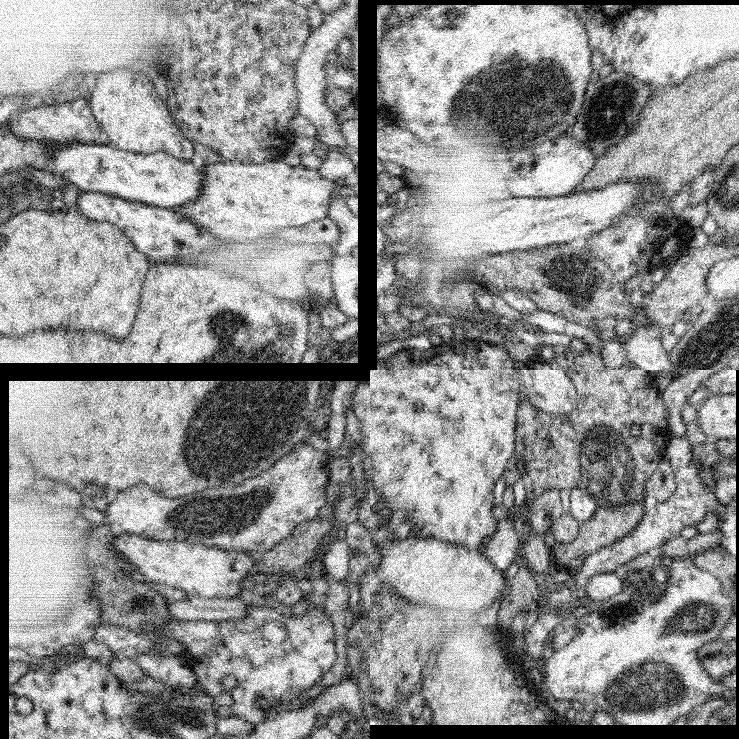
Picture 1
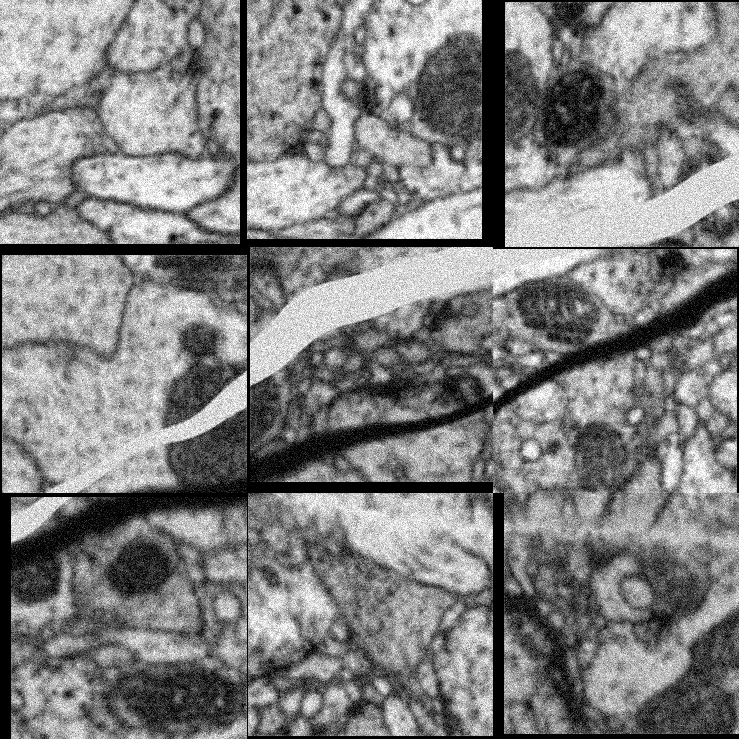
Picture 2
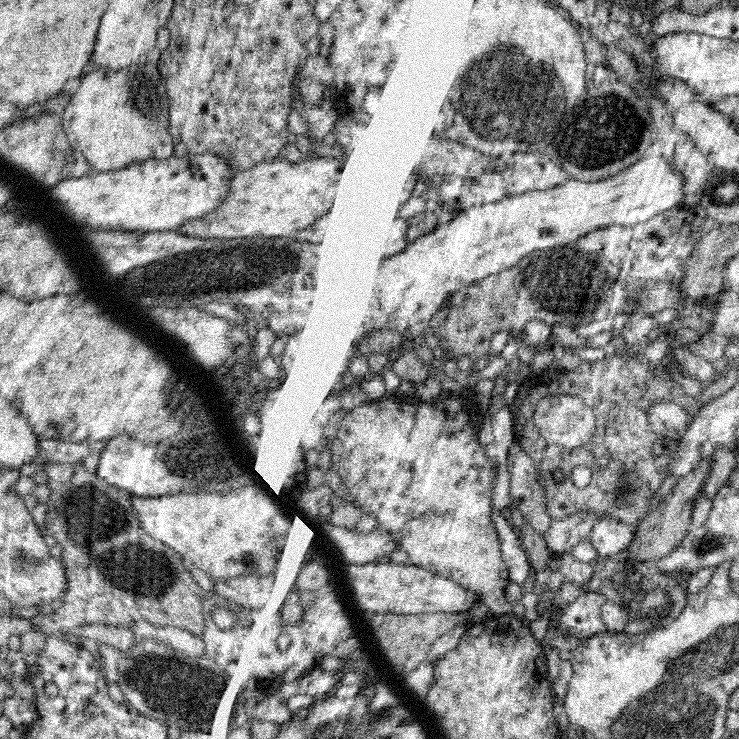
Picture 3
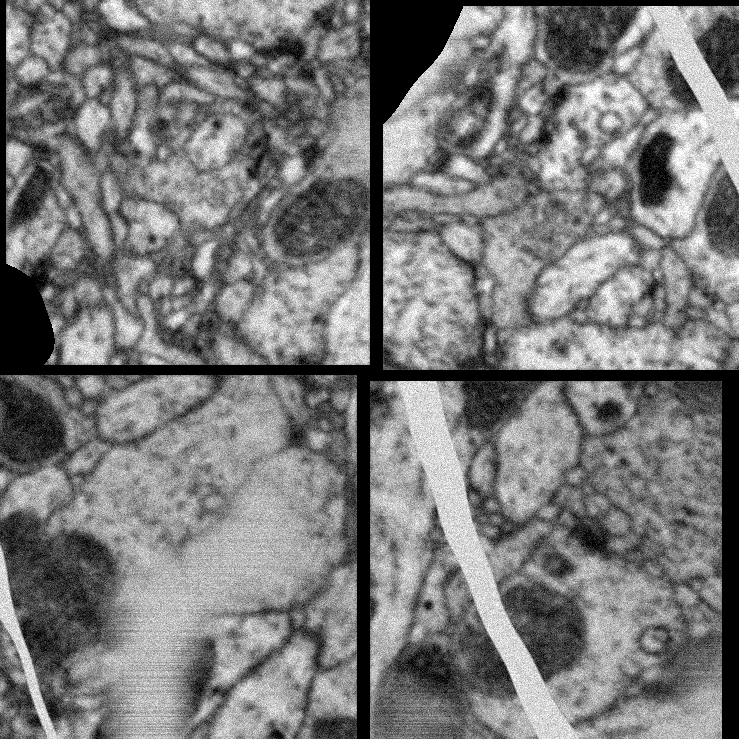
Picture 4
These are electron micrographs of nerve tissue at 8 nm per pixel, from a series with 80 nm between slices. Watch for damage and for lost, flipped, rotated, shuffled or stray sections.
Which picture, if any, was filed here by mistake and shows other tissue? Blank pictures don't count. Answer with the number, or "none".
none

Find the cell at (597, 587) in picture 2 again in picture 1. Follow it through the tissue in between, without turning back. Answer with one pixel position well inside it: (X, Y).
(694, 501)

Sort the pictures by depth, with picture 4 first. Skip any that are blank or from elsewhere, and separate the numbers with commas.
4, 3, 2, 1

